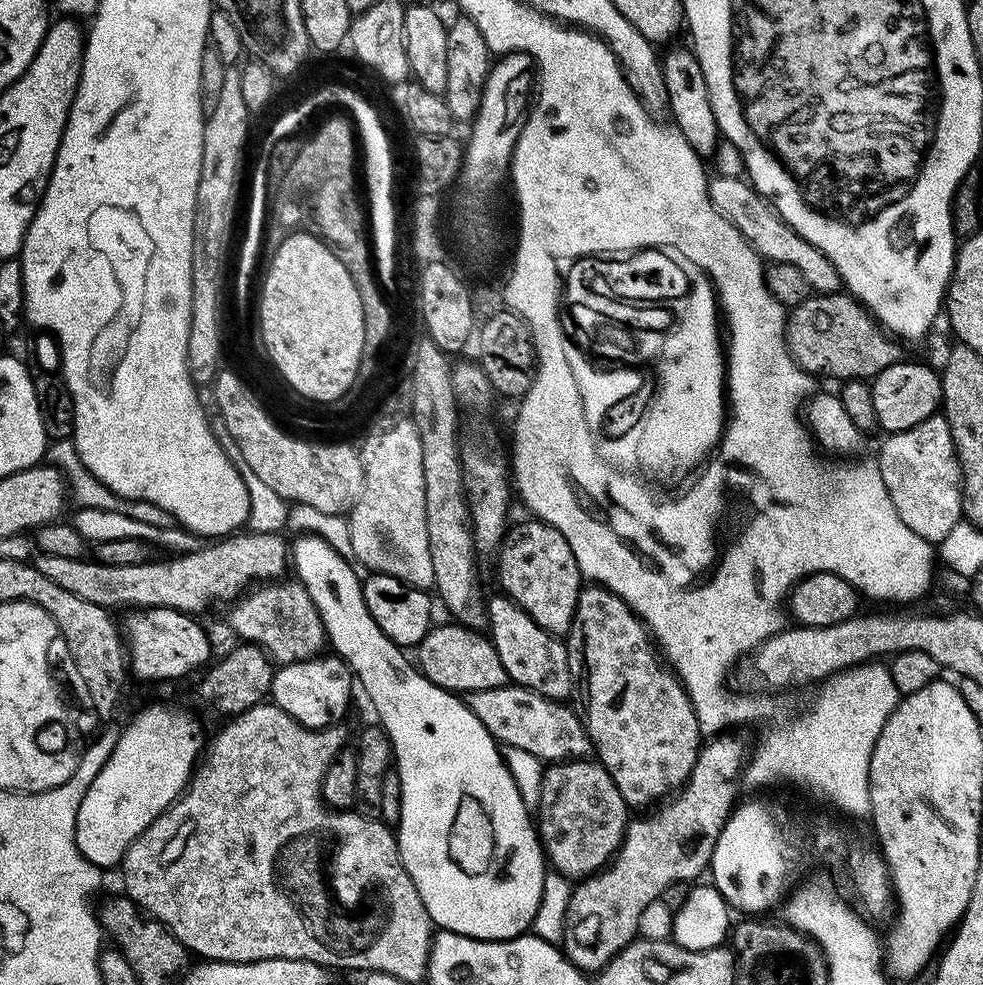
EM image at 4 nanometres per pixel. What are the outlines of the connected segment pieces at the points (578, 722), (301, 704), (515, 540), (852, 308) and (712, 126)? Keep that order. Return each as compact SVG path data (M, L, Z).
M504 687L478 688L466 700L468 709L476 715L478 722L482 722L482 726L486 726L497 745L526 750L526 754L534 754L541 762L581 759L591 753L591 740L581 717L564 702L542 696L531 688Z
M323 654L313 655L311 658L305 658L302 660L296 660L291 664L283 664L281 663L279 667L273 671L272 674L272 690L270 693L271 703L277 704L281 710L283 710L286 714L290 714L290 718L294 718L297 720L299 724L304 728L331 728L333 726L339 725L341 722L340 719L343 718L344 715L348 712L348 703L352 700L352 684L354 688L354 677L352 674L352 669L348 667L347 664L344 663L343 659L339 655L331 654L332 656L322 656Z
M543 522L531 523L520 524L513 532L511 529L503 537L504 549L500 552L500 584L505 589L501 589L509 600L513 600L523 612L530 614L534 618L534 622L538 622L538 626L542 626L547 632L553 634L564 634L572 627L572 617L576 614L576 603L580 601L582 591L580 567L576 564L576 559L566 538L562 538L562 534L557 528L552 528Z
M839 291L809 297L788 312L786 335L790 354L813 377L833 376L836 382L871 378L901 359L901 345L855 296Z
M685 46L676 48L673 52L663 53L662 67L668 95L668 112L673 120L671 123L676 131L682 134L682 138L686 138L686 142L696 151L697 156L711 157L718 143L718 129L706 90L706 78L702 74L702 66L695 51Z

